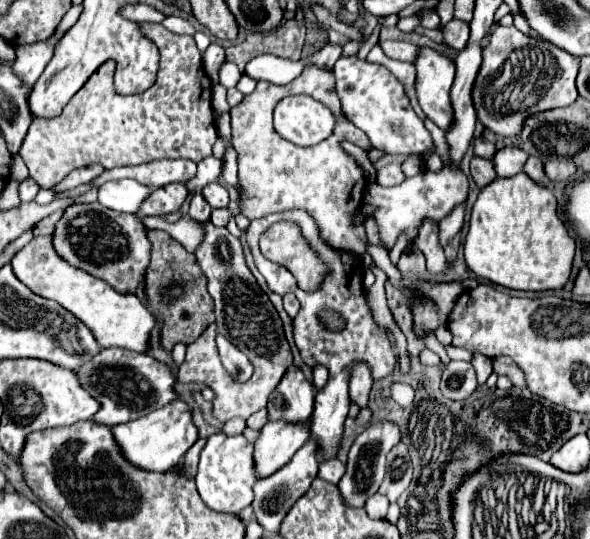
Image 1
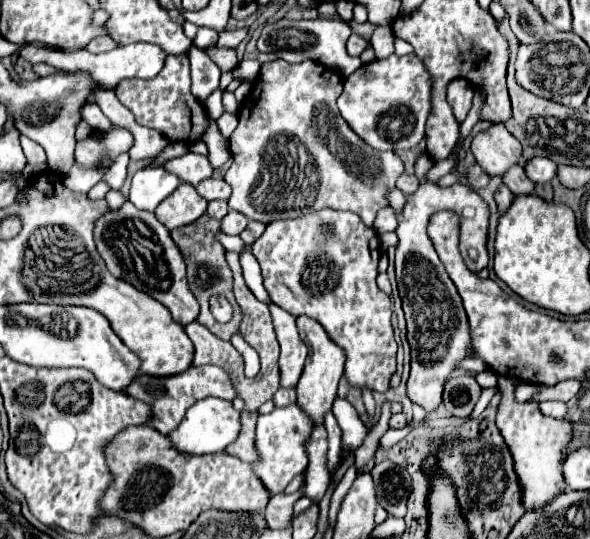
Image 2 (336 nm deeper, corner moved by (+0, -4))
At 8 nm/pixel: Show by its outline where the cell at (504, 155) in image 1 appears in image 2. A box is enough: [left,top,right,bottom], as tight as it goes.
[524,157,556,183]

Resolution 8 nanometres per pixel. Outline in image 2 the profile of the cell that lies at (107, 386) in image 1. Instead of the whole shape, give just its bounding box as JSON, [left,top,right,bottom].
[128,365,236,433]

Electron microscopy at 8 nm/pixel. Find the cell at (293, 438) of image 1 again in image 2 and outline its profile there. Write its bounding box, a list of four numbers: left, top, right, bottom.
[296,315,344,427]

